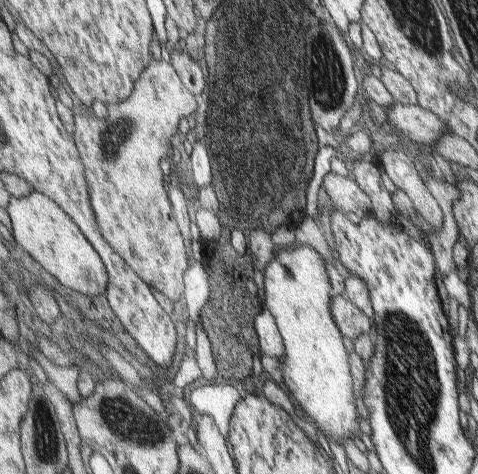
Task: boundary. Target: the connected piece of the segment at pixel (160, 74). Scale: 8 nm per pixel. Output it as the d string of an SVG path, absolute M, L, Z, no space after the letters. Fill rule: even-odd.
M161 59L142 73L128 100L111 104L107 110L107 117L94 112L74 117L75 141L86 165L98 224L130 267L180 307L191 257L172 205L163 161L177 155L170 147L175 147L173 139L179 133L181 119L197 113L197 101L171 60ZM115 113L121 115L119 123L115 123Z

